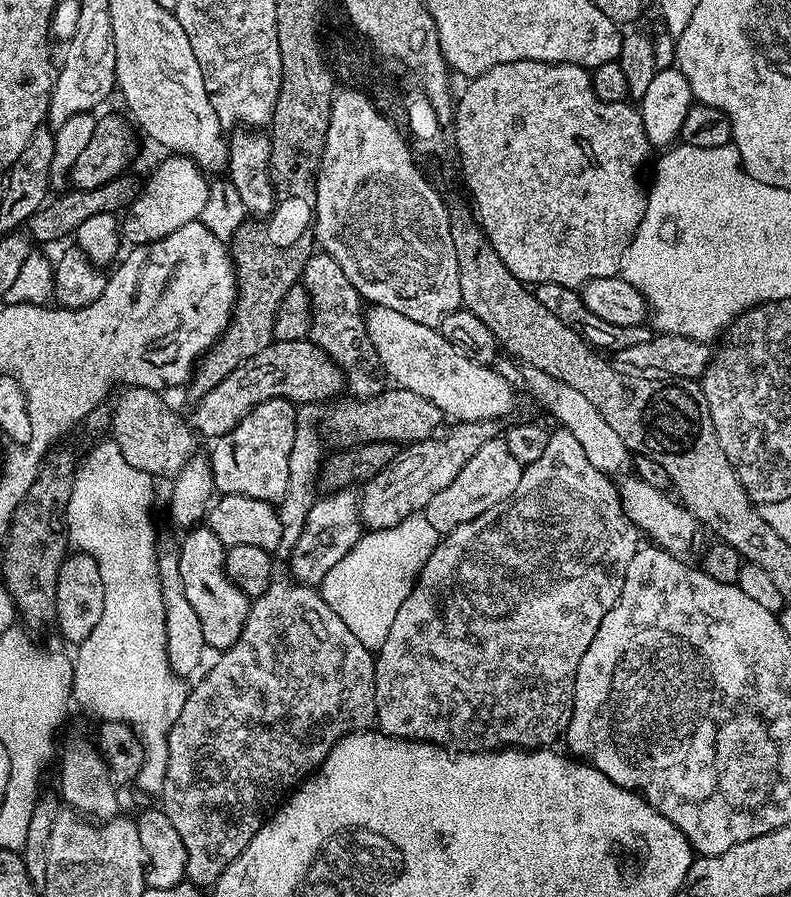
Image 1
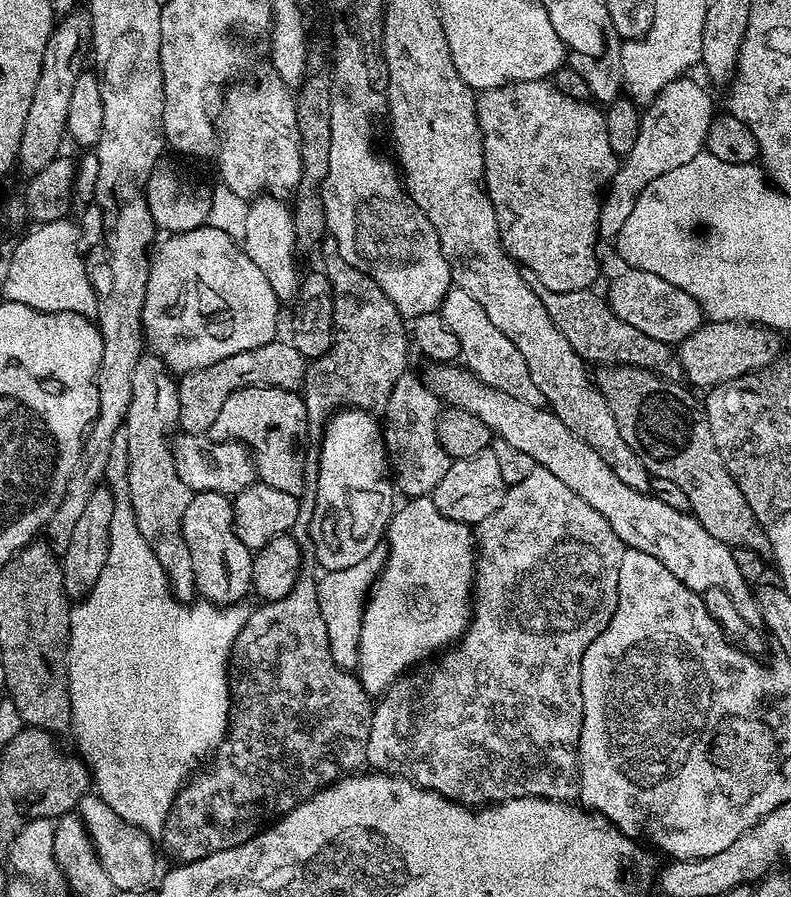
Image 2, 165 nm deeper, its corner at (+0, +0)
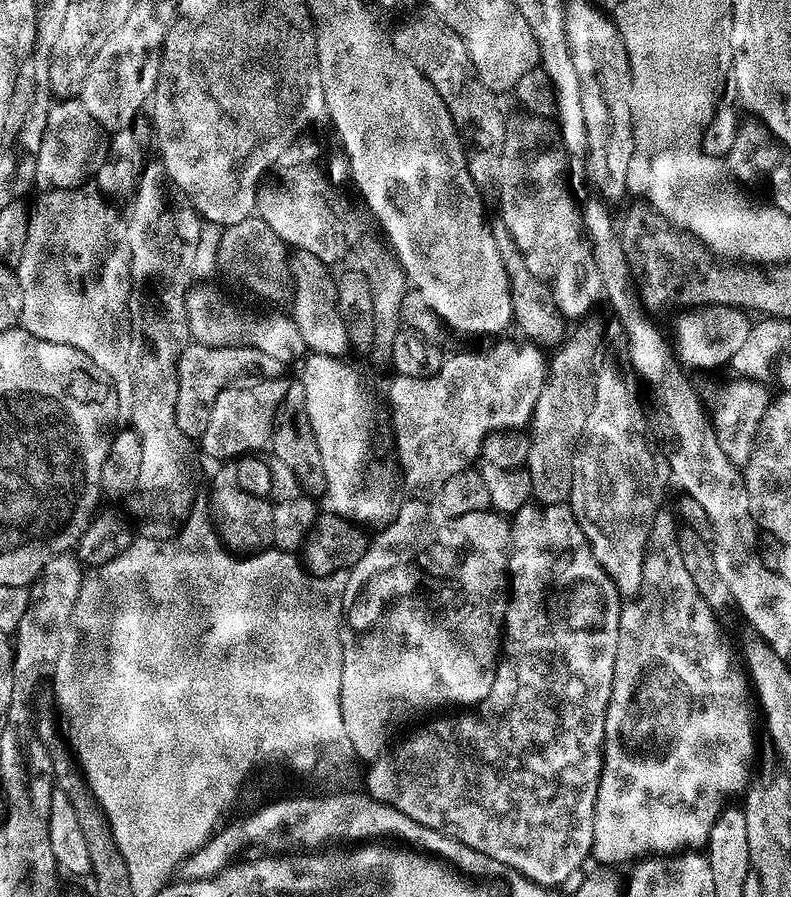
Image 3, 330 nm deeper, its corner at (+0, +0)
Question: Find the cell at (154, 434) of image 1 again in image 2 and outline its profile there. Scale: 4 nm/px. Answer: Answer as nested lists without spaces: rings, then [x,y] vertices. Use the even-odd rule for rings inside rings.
[[[186,432],[172,440],[172,457],[178,478],[182,478],[192,492],[217,492],[235,498],[258,480],[252,453],[243,444],[233,440],[211,440],[206,434],[195,436]]]

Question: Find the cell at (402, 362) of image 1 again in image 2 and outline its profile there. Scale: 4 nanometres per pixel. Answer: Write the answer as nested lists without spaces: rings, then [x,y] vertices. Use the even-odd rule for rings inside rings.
[[[438,364],[433,368],[426,380],[443,403],[481,418],[493,435],[510,442],[510,446],[522,450],[522,454],[530,454],[537,466],[550,470],[550,474],[554,474],[562,486],[570,486],[570,490],[574,490],[582,502],[590,502],[590,506],[594,506],[594,510],[598,510],[598,514],[610,522],[614,534],[618,534],[625,546],[658,558],[658,562],[662,562],[662,566],[666,566],[666,570],[670,570],[670,574],[674,574],[674,578],[681,580],[690,590],[701,594],[721,592],[724,595],[725,617],[722,623],[725,629],[735,633],[746,631],[748,624],[752,628],[761,627],[753,589],[738,570],[732,549],[714,538],[714,534],[706,534],[691,511],[679,512],[674,505],[659,500],[653,494],[631,489],[551,409],[522,402],[486,385],[461,365]]]

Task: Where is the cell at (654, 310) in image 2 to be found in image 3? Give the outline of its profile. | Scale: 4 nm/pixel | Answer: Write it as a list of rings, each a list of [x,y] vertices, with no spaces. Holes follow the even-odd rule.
[[[706,304],[703,306],[692,306],[684,312],[672,324],[670,340],[674,345],[677,360],[681,365],[689,368],[720,368],[731,361],[733,354],[742,346],[750,327],[750,320],[747,315],[739,308],[728,308],[725,304]]]

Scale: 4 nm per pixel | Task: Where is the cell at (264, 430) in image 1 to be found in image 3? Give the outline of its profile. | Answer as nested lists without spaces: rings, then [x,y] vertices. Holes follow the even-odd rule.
[[[260,378],[257,384],[248,384],[245,388],[221,388],[208,410],[206,430],[200,435],[198,447],[212,460],[231,461],[252,454],[252,434],[288,432],[290,410],[294,404],[284,404],[282,394],[293,394],[288,388],[288,378]],[[276,422],[282,426],[274,426]]]

